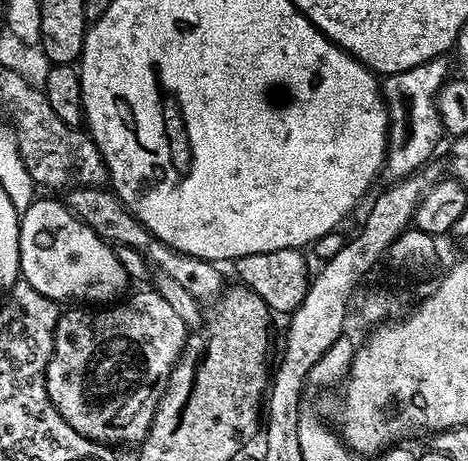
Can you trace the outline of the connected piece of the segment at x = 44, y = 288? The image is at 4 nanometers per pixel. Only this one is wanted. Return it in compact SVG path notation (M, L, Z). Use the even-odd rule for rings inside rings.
M35 199L29 207L21 210L18 226L20 277L21 280L32 283L32 287L36 287L40 295L48 295L48 299L59 303L110 303L121 298L127 292L126 269L113 252L117 253L96 235L96 231L89 229L79 217L74 216L61 200Z

